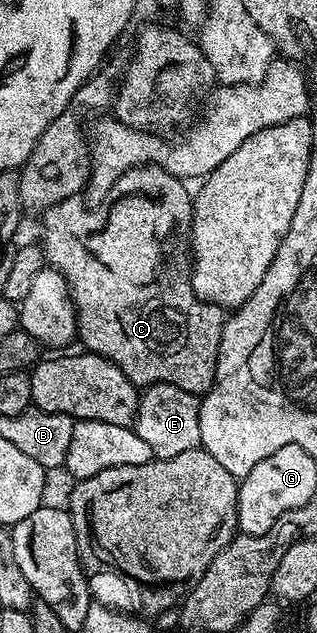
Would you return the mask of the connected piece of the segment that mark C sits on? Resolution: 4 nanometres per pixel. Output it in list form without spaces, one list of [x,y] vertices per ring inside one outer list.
[[[156,165],[125,171],[92,211],[84,198],[74,197],[51,205],[43,213],[48,266],[65,277],[77,314],[76,338],[86,352],[101,355],[127,375],[138,388],[152,383],[179,385],[201,397],[215,381],[219,341],[227,318],[226,308],[203,301],[193,292],[191,236],[193,195],[186,184]]]

